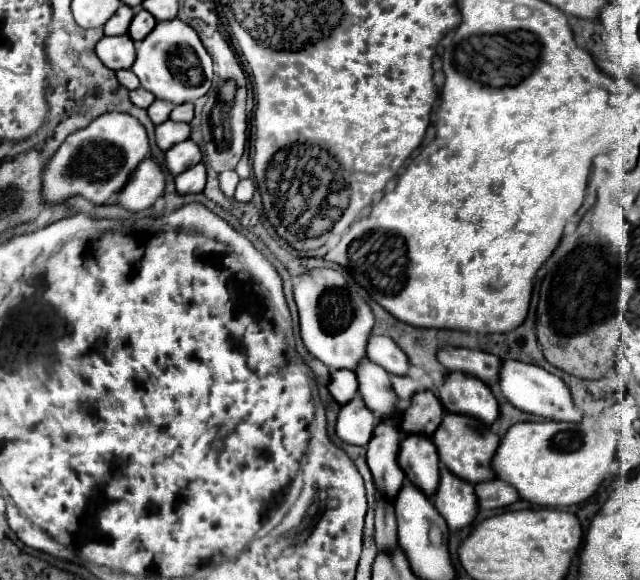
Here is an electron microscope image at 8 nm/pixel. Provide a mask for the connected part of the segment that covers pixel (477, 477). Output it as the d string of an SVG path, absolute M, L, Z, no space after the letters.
M448 413L440 427L436 429L436 433L432 435L432 441L438 449L440 463L462 481L478 485L496 479L496 473L492 471L492 459L496 455L500 437L494 435L490 429L484 429L484 425L476 425L472 417L456 417L454 413Z

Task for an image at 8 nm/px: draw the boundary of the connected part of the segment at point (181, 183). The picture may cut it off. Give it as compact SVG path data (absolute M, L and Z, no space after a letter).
M198 163L198 165L186 169L182 175L176 177L176 191L180 195L202 193L204 187L206 187L206 167L204 167L204 163Z

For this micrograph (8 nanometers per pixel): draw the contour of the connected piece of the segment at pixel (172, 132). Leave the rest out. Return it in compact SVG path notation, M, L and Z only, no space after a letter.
M164 121L156 127L156 143L162 151L168 151L172 145L186 141L188 137L190 137L190 125L188 123Z

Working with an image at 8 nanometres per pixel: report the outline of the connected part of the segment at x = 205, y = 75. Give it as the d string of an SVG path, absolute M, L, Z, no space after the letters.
M180 19L156 23L152 33L140 41L132 71L140 79L142 87L154 93L156 99L166 99L174 105L196 101L206 95L212 85L212 59L198 33Z

